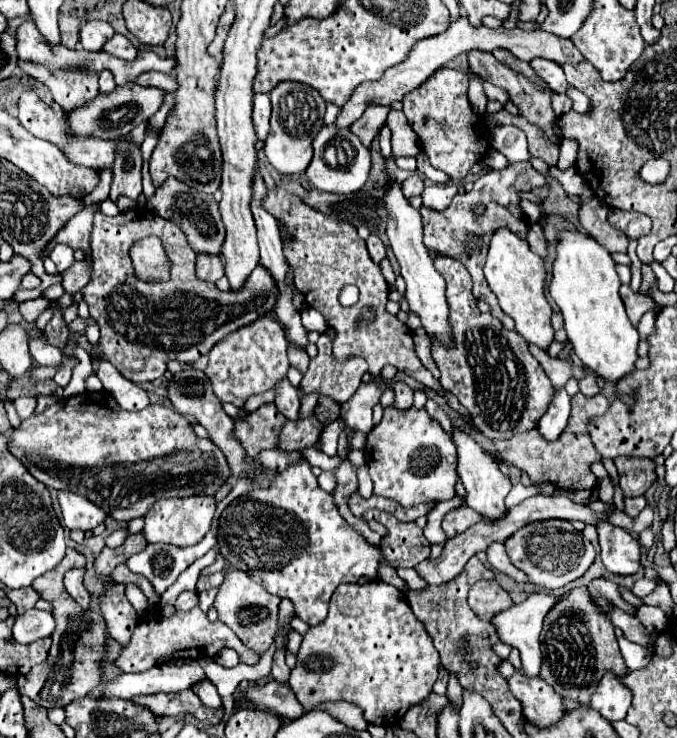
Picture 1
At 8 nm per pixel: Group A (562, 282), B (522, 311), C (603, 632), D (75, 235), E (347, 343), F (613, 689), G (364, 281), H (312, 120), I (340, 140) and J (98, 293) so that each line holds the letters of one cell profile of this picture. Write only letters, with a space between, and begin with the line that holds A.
A
B
C
D
E G
F
H
I
J

